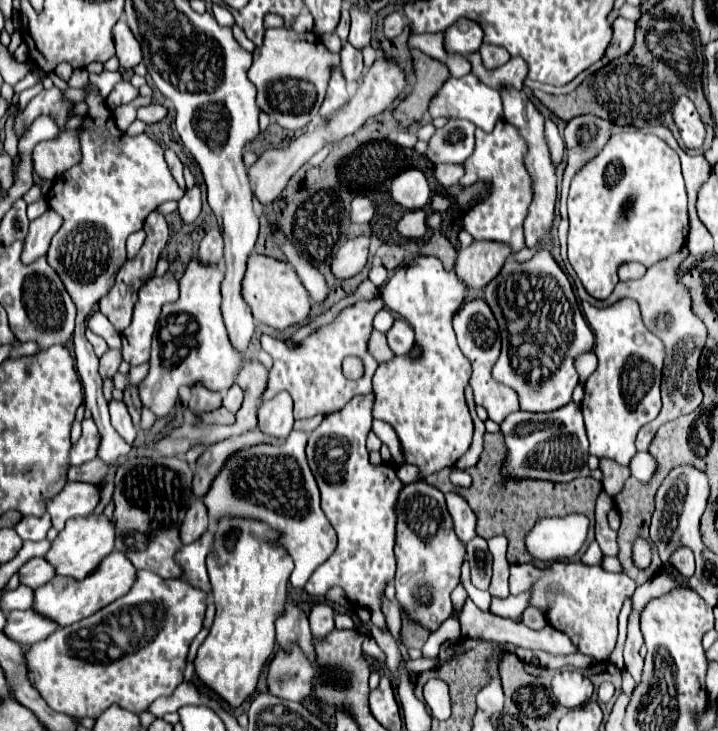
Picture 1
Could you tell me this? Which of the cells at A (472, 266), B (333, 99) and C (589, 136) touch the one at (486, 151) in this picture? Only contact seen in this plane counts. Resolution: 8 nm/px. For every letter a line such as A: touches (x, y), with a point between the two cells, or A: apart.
A: touches (496, 241)
B: apart
C: apart

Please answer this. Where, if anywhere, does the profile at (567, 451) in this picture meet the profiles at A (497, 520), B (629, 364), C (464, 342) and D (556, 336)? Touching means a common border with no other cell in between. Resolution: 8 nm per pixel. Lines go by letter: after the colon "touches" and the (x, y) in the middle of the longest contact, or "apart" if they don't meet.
A: touches (526, 478)
B: touches (585, 429)
C: touches (509, 414)
D: touches (545, 411)

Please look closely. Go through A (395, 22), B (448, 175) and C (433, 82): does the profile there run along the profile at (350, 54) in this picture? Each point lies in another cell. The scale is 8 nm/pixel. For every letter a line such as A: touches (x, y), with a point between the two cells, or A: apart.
A: apart
B: apart
C: apart

